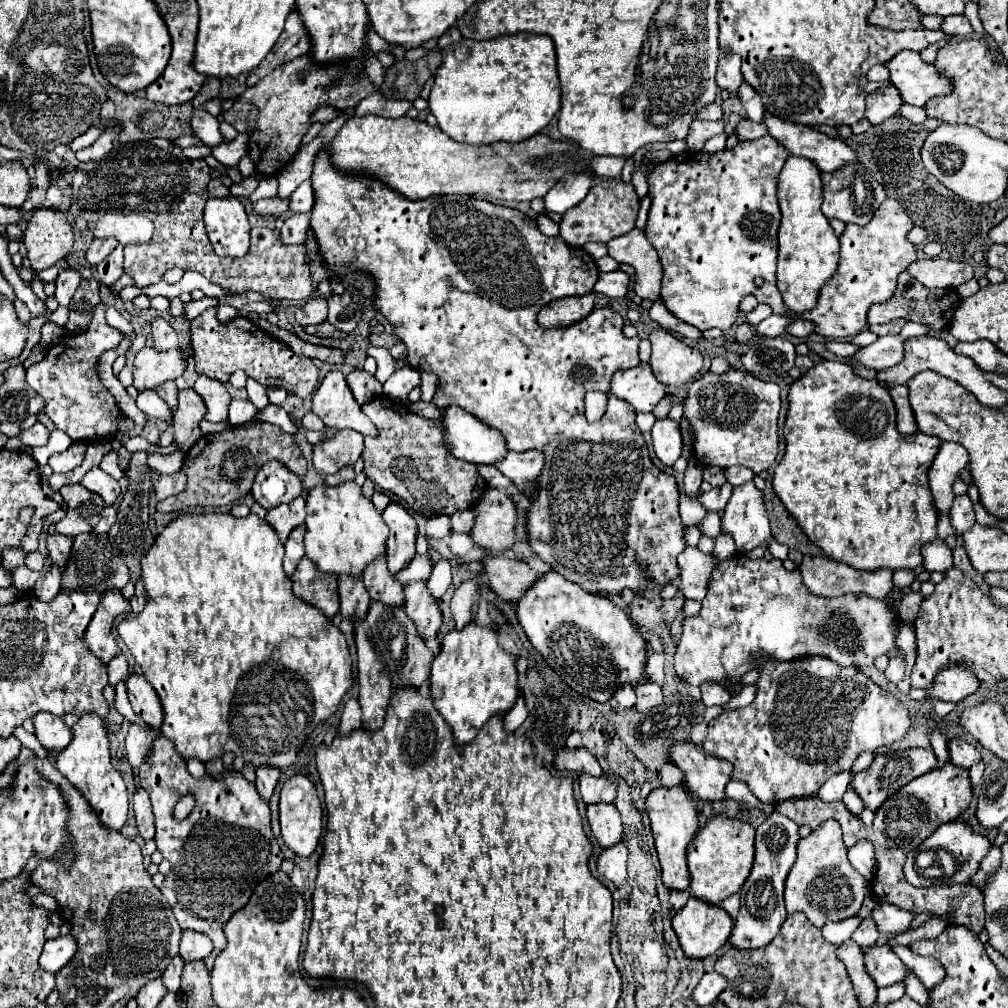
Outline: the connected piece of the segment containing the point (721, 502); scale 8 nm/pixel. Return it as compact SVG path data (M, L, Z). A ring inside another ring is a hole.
M729 482L717 486L717 488L711 488L709 492L703 492L699 494L699 500L701 504L707 508L707 510L715 510L715 512L721 512L725 506L727 506L727 500L731 498L731 492L733 492L733 486Z

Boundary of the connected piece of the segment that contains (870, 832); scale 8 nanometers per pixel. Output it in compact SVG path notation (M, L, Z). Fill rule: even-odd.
M945 764L941 768L935 768L933 772L927 772L903 788L889 796L881 808L875 812L873 826L865 826L859 816L851 814L843 802L823 802L823 800L783 800L781 804L775 804L775 810L793 822L809 824L811 828L817 828L825 820L837 820L843 828L843 842L847 848L855 846L859 840L869 840L875 846L875 860L877 860L877 872L873 876L873 898L877 902L889 902L905 910L919 912L933 912L935 916L953 914L955 924L963 924L971 928L973 932L981 932L985 926L985 908L983 908L983 894L973 884L941 884L936 886L917 888L905 880L903 876L903 860L907 858L909 850L919 848L919 844L935 832L943 822L955 820L971 802L971 780L969 770L955 768L955 764Z

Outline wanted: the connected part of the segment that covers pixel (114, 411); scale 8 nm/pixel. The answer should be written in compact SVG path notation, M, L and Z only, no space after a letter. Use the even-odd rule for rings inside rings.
M97 304L85 332L65 336L57 346L45 352L41 362L35 362L27 368L29 386L45 400L45 414L51 418L57 430L67 432L75 442L91 444L97 440L115 438L119 432L129 434L135 428L135 422L121 412L113 394L97 376L97 362L103 352L117 348L123 340L125 334L107 324L105 306Z

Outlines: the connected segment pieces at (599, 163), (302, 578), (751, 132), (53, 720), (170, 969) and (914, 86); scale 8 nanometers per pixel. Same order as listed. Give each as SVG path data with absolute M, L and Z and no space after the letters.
M593 156L591 168L599 178L617 178L623 170L625 160L621 158L605 158L605 156Z
M303 556L297 570L291 576L293 594L309 602L311 606L325 612L329 618L339 610L339 592L337 592L337 576L319 576L315 572L315 564Z
M743 118L737 126L735 126L735 132L733 132L739 142L747 142L747 140L755 140L755 138L761 138L767 134L767 128L763 124L755 124L751 122L749 118Z
M37 712L33 724L35 736L43 748L61 752L71 742L71 728L59 716L51 716L51 712Z
M175 956L175 958L171 960L171 964L167 966L167 970L163 972L163 984L167 986L167 990L169 990L169 992L177 992L177 990L179 990L183 964L185 964L185 960L183 960L181 956Z
M903 50L887 62L893 86L901 92L905 104L923 106L935 96L947 96L953 88L951 80L939 76L935 64L921 60L919 52Z

